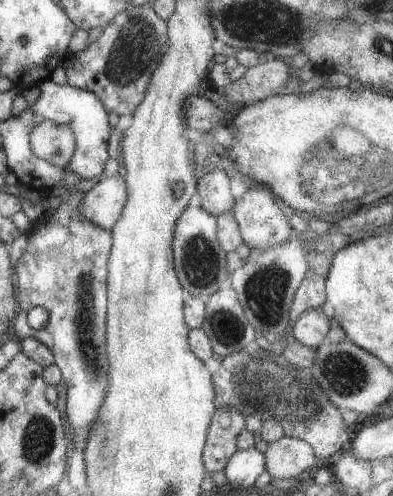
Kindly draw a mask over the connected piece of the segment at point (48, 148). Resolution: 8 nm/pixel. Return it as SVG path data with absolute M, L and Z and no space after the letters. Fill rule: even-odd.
M43 122L33 128L30 135L33 155L63 171L74 150L73 136L61 126Z

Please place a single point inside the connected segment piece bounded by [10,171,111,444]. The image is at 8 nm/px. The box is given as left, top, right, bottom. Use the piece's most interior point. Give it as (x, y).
(62, 268)

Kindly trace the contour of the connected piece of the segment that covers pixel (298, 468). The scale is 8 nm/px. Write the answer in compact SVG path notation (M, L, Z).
M286 435L267 445L263 453L264 470L273 480L294 478L322 463L304 441Z

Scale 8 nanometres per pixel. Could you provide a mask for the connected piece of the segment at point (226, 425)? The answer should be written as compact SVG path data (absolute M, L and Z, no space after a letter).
M232 407L216 408L202 449L202 464L207 474L221 471L236 452L236 439L244 430L244 419Z

